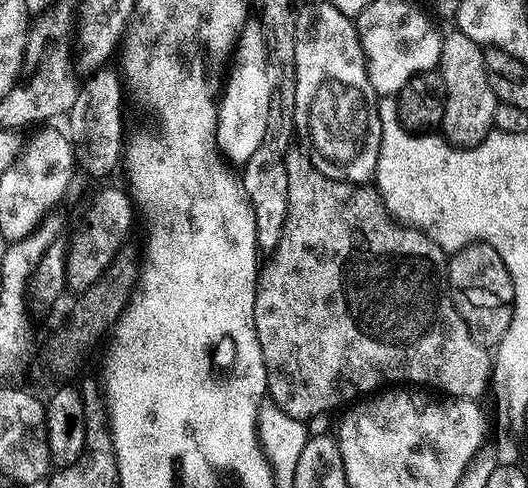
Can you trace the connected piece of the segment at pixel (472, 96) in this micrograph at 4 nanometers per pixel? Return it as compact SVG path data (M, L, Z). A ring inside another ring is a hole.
M452 30L442 37L438 71L443 71L445 103L441 132L457 148L473 148L480 144L493 128L493 114L497 103L493 86L487 77L487 57L484 49L463 32ZM447 91L447 92L446 92Z

